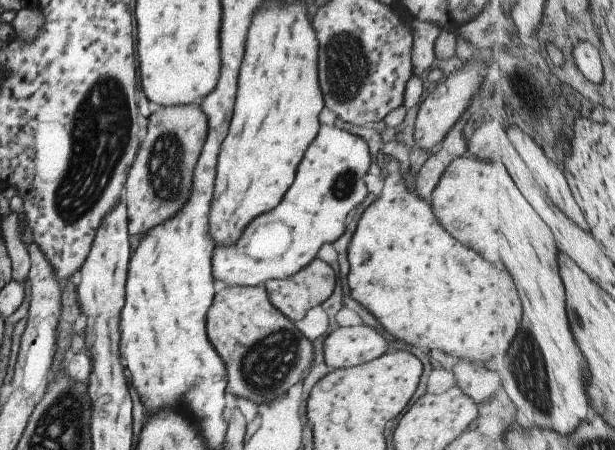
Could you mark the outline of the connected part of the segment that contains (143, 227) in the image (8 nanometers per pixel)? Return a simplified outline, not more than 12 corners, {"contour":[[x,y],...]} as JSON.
{"contour":[[193,104],[148,117],[121,190],[129,235],[185,203],[207,131]]}

